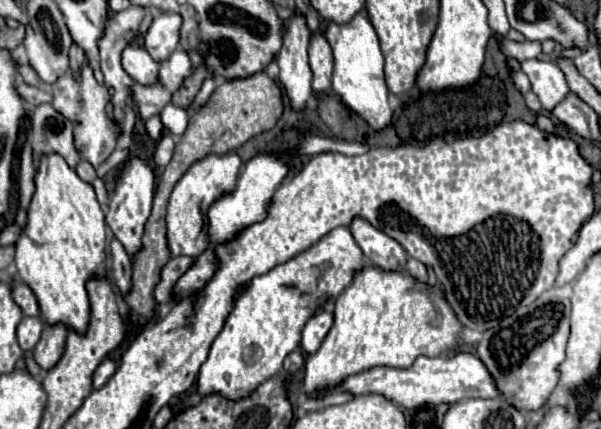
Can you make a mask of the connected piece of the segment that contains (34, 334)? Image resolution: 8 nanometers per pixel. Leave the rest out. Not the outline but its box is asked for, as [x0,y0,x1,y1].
[16,316,44,352]

